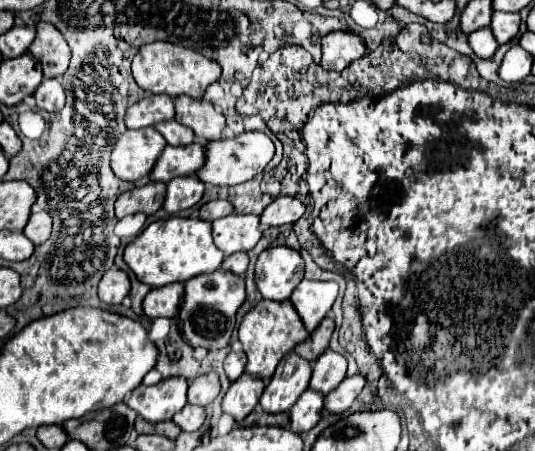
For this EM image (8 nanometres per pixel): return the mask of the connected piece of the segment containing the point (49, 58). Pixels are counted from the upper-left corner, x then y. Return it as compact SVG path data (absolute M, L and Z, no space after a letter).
M45 21L37 23L37 37L29 45L29 53L39 59L45 77L61 77L71 57L71 49L61 31Z

